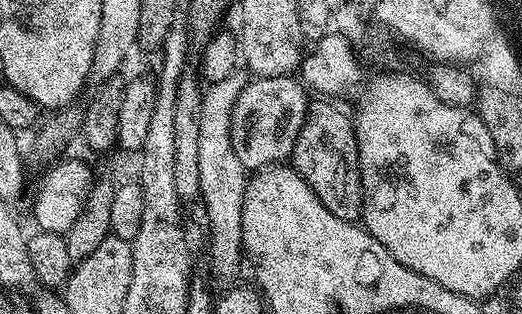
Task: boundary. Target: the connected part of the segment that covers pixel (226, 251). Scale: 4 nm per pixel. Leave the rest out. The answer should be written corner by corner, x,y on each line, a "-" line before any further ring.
233,73
225,80
212,83
200,99
198,124
198,162
201,181
200,205
205,205
205,218
209,221
209,270
221,288
228,287
243,266
243,230
241,204
245,195
247,171
239,164
239,156
231,148
229,128
231,108
245,86
246,79

